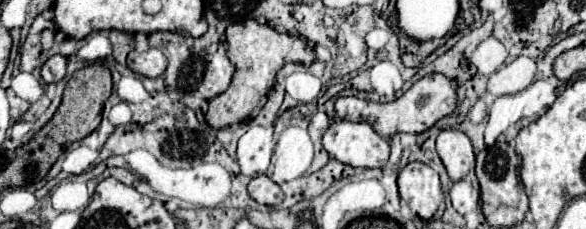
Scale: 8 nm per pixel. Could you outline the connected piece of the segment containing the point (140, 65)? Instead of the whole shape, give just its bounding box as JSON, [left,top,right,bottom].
[127,48,167,78]

